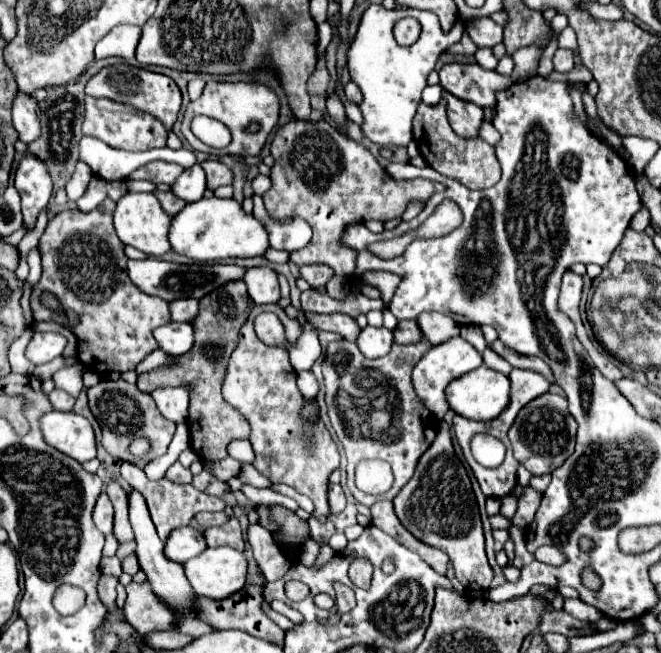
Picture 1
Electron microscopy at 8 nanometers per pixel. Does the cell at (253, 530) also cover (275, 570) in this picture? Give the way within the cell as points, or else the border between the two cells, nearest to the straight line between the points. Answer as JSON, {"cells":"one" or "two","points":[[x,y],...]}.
{"cells":"one","points":[[268,565]]}

